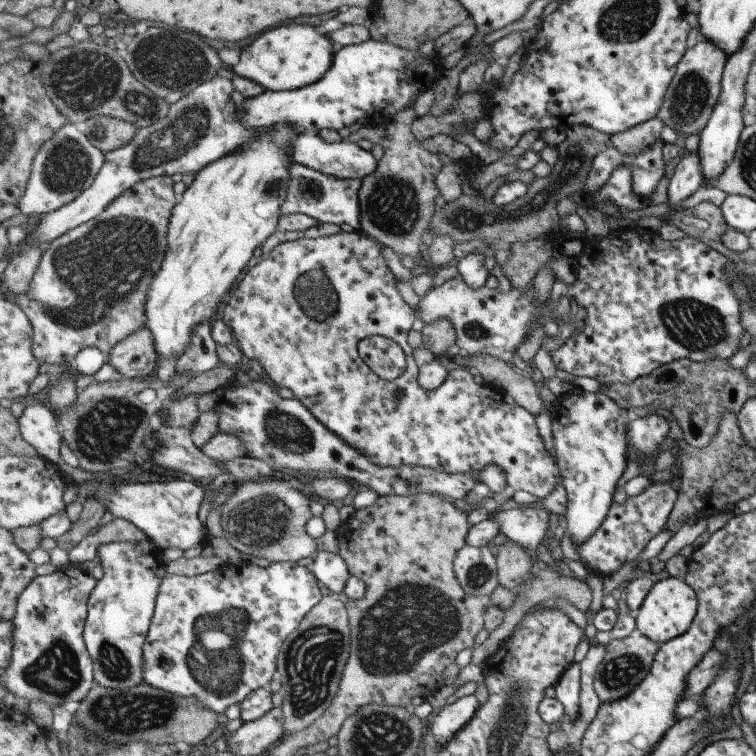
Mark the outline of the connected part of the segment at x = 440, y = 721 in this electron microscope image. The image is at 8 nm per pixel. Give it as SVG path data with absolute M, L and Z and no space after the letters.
M474 695L464 696L442 708L428 728L433 732L441 749L458 736L459 731L475 718L479 710L479 700Z

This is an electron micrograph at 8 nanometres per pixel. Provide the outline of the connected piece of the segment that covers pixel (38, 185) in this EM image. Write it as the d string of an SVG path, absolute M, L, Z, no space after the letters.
M75 123L63 126L51 140L47 140L35 158L31 178L27 182L27 192L19 200L19 210L27 215L46 215L66 204L77 200L85 190L91 188L103 168L106 154Z

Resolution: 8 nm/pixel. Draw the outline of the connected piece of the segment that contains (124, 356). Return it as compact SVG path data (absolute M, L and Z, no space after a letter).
M149 328L137 330L127 340L123 340L123 344L119 344L115 350L111 350L111 354L107 356L110 359L110 364L123 378L149 378L149 374L155 370L155 366L158 366L160 361L159 352L155 350L155 340L153 340L153 334Z

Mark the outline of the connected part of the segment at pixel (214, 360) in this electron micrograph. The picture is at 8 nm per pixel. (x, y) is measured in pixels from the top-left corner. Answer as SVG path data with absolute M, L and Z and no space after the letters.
M207 320L195 328L191 344L176 362L175 372L196 377L215 368L220 361L218 344L213 340L212 326Z

